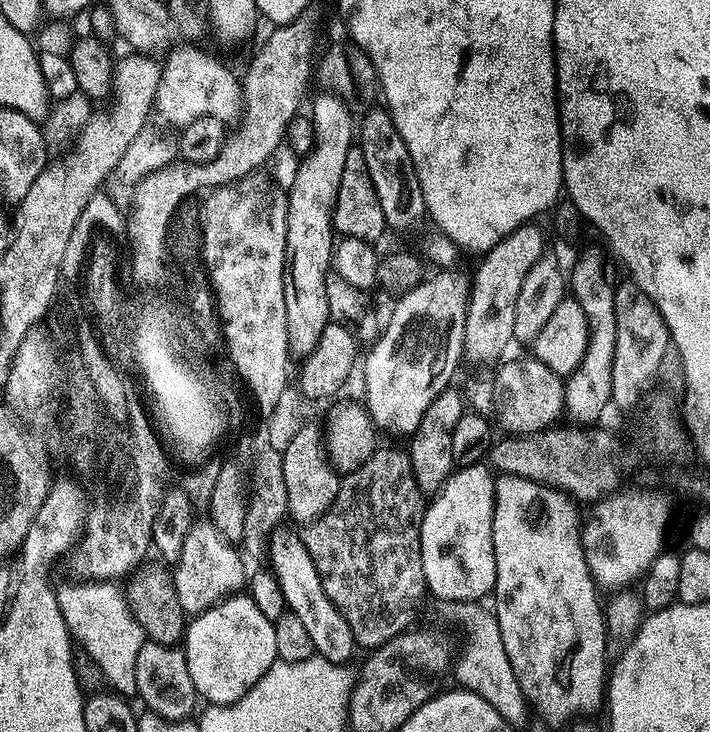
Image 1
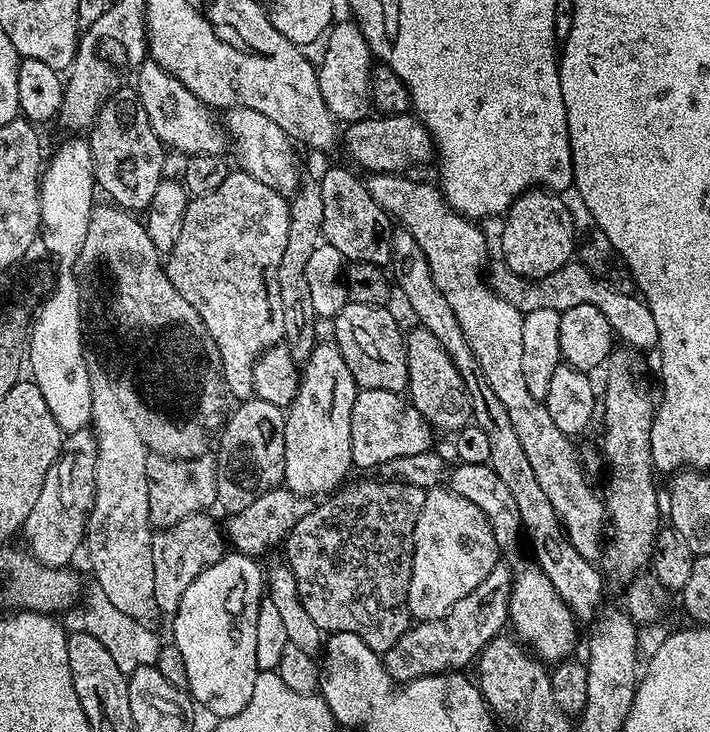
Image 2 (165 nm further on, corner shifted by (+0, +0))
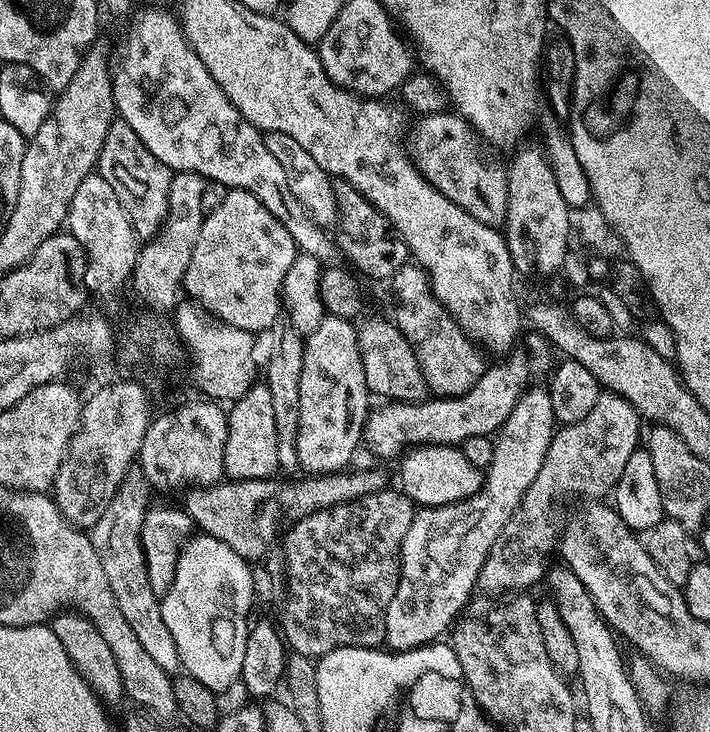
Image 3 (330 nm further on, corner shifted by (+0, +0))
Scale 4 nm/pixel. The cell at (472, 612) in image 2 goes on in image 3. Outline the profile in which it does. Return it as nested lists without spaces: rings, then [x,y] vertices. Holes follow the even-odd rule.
[[[604,390],[582,422],[566,424],[553,431],[546,458],[542,458],[542,470],[538,470],[534,482],[530,482],[530,490],[522,494],[522,502],[514,514],[510,514],[510,522],[502,526],[502,534],[498,534],[486,562],[482,562],[479,591],[520,594],[545,579],[550,568],[548,555],[557,551],[566,528],[560,507],[571,496],[596,502],[599,496],[607,497],[611,493],[618,478],[622,478],[622,469],[630,454],[637,452],[639,444],[636,443],[639,440],[641,443],[640,424],[641,416],[626,398]]]

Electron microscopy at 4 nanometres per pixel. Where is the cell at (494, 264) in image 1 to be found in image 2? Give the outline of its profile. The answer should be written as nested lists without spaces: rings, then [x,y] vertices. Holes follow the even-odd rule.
[[[529,190],[508,207],[508,221],[500,236],[500,248],[504,251],[503,263],[507,264],[510,271],[537,280],[573,259],[574,241],[577,239],[576,224],[572,221],[571,210],[560,199],[551,190]]]

